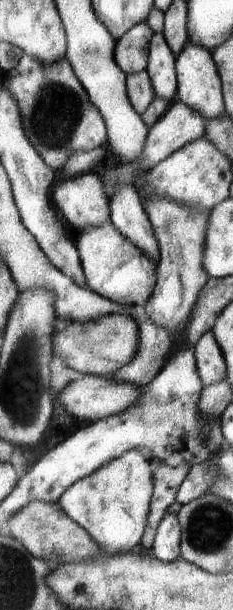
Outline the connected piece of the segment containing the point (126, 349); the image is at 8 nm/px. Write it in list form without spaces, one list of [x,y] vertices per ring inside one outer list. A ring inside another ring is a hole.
[[[111,314],[104,315],[96,320],[81,323],[74,321],[62,331],[55,328],[57,353],[66,356],[66,364],[89,375],[112,378],[133,362],[139,352],[139,326],[134,317],[130,315]]]

